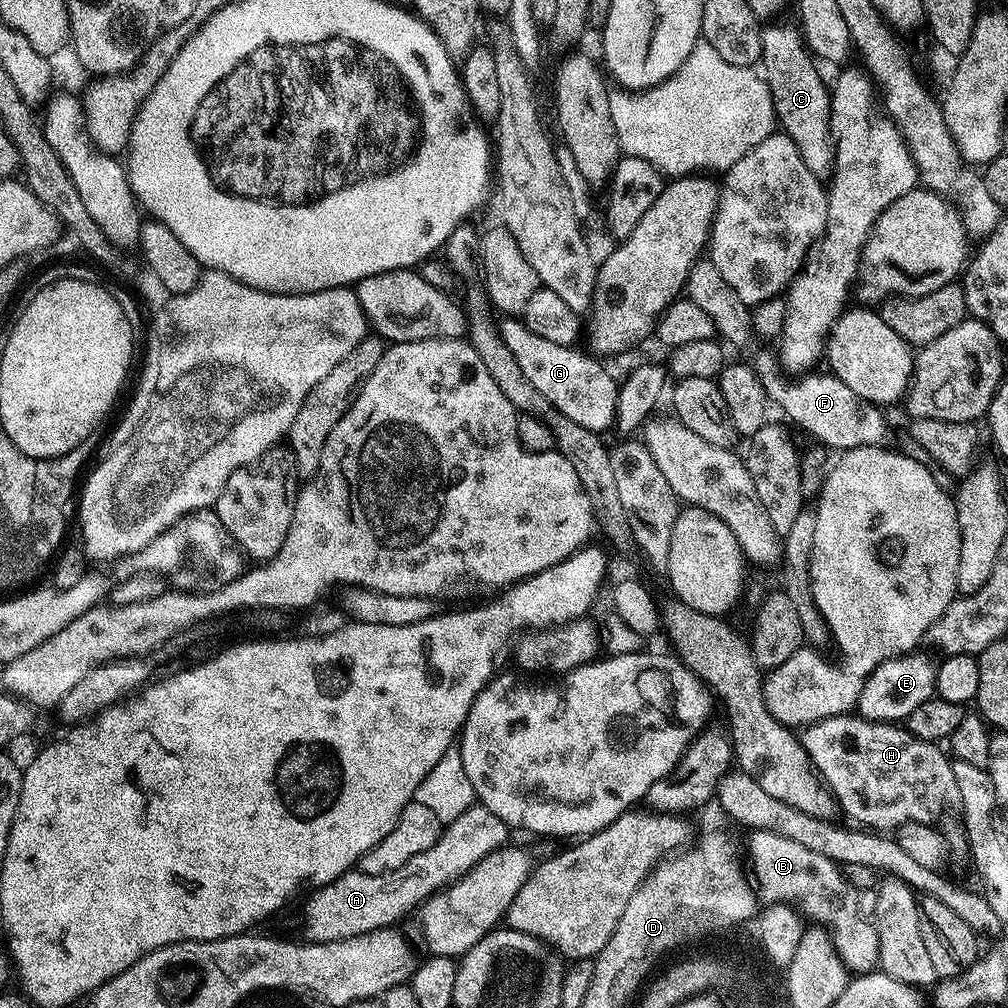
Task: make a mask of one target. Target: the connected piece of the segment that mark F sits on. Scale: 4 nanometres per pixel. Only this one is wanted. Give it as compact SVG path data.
M773 364L759 365L758 368L769 401L775 407L777 404L794 423L817 436L825 444L825 449L874 448L885 443L884 435L889 435L890 429L884 420L883 411L877 405L856 396L854 390L850 390L850 386L846 386L846 382L842 382L835 374L809 375L804 378L804 382L787 384L777 365Z

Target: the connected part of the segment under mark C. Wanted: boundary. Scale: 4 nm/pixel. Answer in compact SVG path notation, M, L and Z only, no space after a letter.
M768 28L762 32L762 75L774 102L776 123L798 146L806 170L822 182L831 181L836 167L836 146L832 134L832 98L829 85L818 78L816 60L804 37L792 28Z

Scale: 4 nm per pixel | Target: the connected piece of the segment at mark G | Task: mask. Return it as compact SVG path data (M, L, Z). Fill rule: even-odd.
M519 319L505 320L508 321L503 321L500 333L506 346L510 346L510 354L514 354L518 366L522 366L522 374L526 374L530 384L562 414L574 418L574 422L578 422L580 426L586 426L586 430L607 433L607 428L611 424L613 427L618 420L618 380L600 365L603 363L587 351L579 352L579 347L549 342L547 338L541 338L524 327Z

